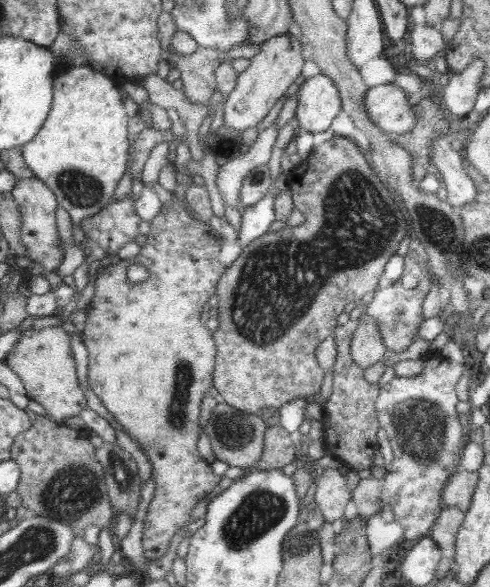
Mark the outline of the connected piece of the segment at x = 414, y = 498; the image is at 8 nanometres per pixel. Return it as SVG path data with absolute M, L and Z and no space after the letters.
M429 351L422 361L423 369L418 376L395 376L386 385L380 387L375 402L379 426L385 430L394 456L382 480L382 501L389 505L395 521L403 526L405 538L416 540L428 535L442 510L441 494L451 474L460 469L460 457L464 448L462 440L466 438L458 418L457 405L461 401L454 390L465 367L459 362L449 361L441 354L437 355Z

